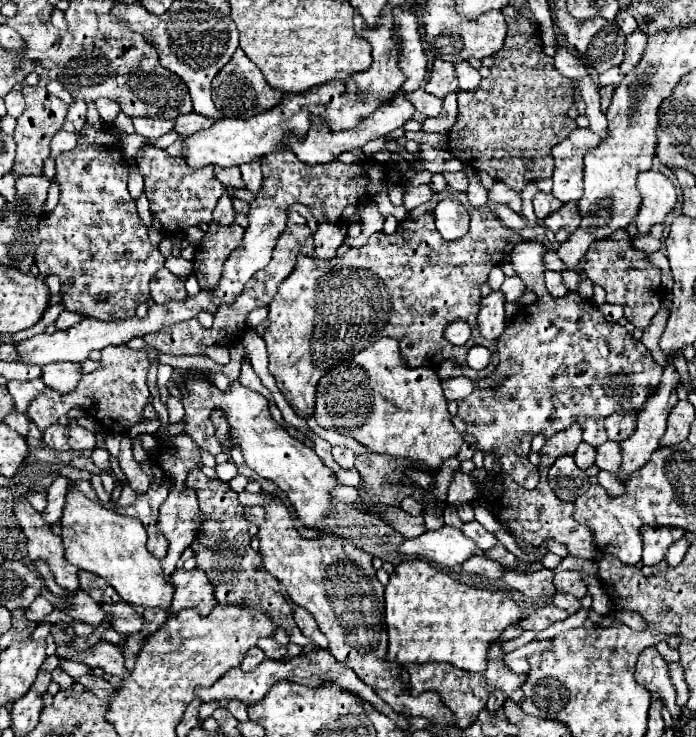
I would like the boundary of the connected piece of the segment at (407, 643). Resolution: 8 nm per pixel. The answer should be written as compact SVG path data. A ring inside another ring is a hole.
M406 560L394 568L386 586L386 626L390 636L386 658L398 664L448 662L468 672L484 672L490 644L520 618L520 606L502 590L466 586L424 560Z

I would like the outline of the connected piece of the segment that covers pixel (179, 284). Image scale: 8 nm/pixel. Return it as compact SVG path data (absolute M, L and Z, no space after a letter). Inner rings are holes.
M160 270L152 278L150 290L152 290L152 302L172 302L172 300L182 300L187 296L184 283L180 278L164 270Z

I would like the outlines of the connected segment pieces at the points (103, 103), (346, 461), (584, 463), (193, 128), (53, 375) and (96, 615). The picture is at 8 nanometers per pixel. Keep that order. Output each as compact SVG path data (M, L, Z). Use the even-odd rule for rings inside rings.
M98 98L96 108L98 108L98 114L100 114L104 124L112 124L116 120L116 114L120 112L118 104L114 100L110 100L110 98Z
M334 446L334 448L332 448L332 456L334 456L334 460L336 460L342 468L352 468L352 466L354 466L354 452L352 452L350 448Z
M580 442L578 450L574 454L574 460L576 460L576 464L578 464L580 470L586 470L586 468L590 468L594 464L594 456L596 456L596 450L592 446Z
M190 112L190 114L182 114L176 118L176 126L174 130L182 136L188 136L188 134L194 134L198 130L204 130L204 128L210 128L212 126L212 120L210 118L204 118L196 112Z
M56 362L56 364L46 364L42 368L44 384L58 390L58 392L72 392L82 376L79 363L75 362L72 364L70 362Z
M82 590L76 594L76 598L72 600L72 610L66 608L66 614L76 620L76 622L84 622L90 626L100 626L104 622L104 612L100 610L100 604L96 604L88 594L84 594Z

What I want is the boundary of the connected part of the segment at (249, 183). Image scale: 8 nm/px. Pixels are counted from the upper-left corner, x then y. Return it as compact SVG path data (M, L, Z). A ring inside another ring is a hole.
M252 160L250 163L240 165L242 180L246 184L246 190L258 192L262 186L262 169L260 160Z

